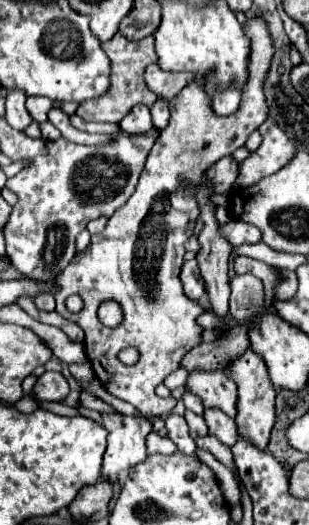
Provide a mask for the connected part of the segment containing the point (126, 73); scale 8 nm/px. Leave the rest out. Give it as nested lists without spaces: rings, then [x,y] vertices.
[[[117,33],[111,41],[103,43],[103,49],[107,53],[107,57],[111,59],[111,85],[109,85],[109,93],[97,97],[97,99],[89,99],[85,103],[79,105],[77,115],[83,117],[85,121],[105,121],[105,123],[119,123],[133,105],[143,103],[147,107],[151,107],[159,97],[149,91],[149,87],[145,85],[143,73],[145,67],[151,63],[157,63],[157,53],[155,53],[155,39],[153,35],[141,39],[141,41],[129,41],[125,39],[121,33]]]

